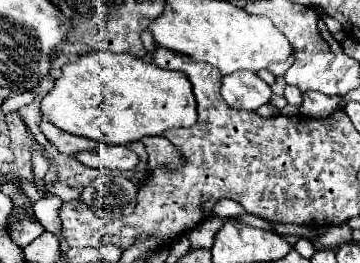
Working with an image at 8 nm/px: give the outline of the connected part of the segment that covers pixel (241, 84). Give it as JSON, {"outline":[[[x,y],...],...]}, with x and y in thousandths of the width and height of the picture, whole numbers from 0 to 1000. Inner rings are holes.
{"outline":[[[647,274],[614,304],[614,365],[642,411],[714,418],[753,373],[753,335],[708,274]]]}

